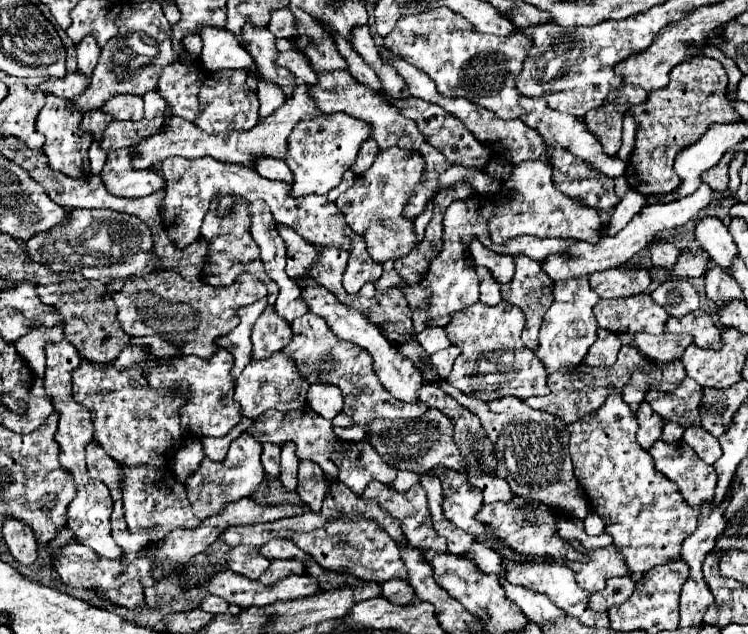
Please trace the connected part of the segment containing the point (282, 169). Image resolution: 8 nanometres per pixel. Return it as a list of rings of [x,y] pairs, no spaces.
[[[265,157],[257,159],[257,173],[271,181],[283,181],[289,185],[293,181],[293,171],[285,161],[279,161],[279,159],[265,159]]]

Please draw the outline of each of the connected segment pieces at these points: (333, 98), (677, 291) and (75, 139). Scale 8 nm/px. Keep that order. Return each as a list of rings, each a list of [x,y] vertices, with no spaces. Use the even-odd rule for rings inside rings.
[[[325,73],[325,75],[317,75],[317,77],[319,77],[319,81],[309,87],[309,93],[317,101],[319,109],[323,113],[343,111],[343,113],[349,113],[349,115],[353,115],[357,119],[363,119],[369,125],[373,125],[371,139],[377,141],[377,145],[379,145],[381,151],[385,151],[389,147],[419,149],[425,143],[425,135],[417,129],[415,121],[409,121],[407,117],[403,117],[401,109],[393,107],[389,101],[385,101],[385,97],[379,97],[367,85],[355,81],[349,73]]]
[[[679,277],[661,283],[651,293],[651,299],[673,317],[683,317],[699,307],[699,293],[687,279],[679,279]]]
[[[55,95],[47,97],[47,103],[39,111],[39,117],[37,117],[37,131],[43,133],[43,137],[45,137],[43,151],[49,159],[51,169],[61,171],[69,177],[77,177],[77,179],[87,177],[91,173],[87,149],[89,149],[93,137],[87,135],[87,133],[81,135],[81,111],[71,107],[71,103],[67,99],[61,99],[61,97],[55,97]]]

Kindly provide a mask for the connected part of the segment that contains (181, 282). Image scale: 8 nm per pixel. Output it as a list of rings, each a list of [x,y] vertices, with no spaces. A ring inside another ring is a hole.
[[[155,271],[149,275],[115,279],[107,285],[107,293],[117,305],[117,319],[127,335],[157,335],[163,341],[175,343],[185,355],[211,359],[219,349],[217,337],[227,335],[239,323],[237,309],[265,297],[267,289],[249,273],[241,273],[229,287],[211,287],[201,281],[187,281],[177,271]]]

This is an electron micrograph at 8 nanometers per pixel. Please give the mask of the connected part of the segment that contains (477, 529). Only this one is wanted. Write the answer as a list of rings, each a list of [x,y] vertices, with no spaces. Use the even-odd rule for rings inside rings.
[[[443,465],[437,467],[437,477],[445,485],[445,517],[475,537],[489,537],[489,527],[475,519],[483,507],[483,491],[471,485],[465,475],[453,473]]]

